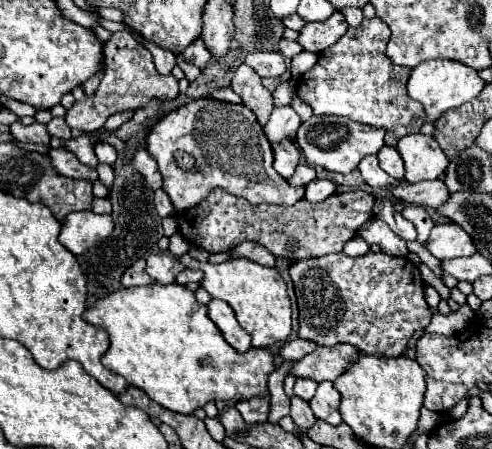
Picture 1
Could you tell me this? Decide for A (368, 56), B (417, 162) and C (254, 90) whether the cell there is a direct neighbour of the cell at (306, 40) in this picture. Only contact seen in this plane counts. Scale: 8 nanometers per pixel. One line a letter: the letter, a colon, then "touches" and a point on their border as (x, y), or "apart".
A: touches (334, 42)
B: apart
C: apart

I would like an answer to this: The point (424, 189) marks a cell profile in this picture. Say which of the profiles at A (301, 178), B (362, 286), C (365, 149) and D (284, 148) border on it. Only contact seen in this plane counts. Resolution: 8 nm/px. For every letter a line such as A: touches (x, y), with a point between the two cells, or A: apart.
A: apart
B: apart
C: apart
D: apart

